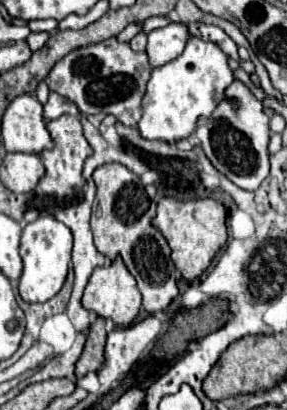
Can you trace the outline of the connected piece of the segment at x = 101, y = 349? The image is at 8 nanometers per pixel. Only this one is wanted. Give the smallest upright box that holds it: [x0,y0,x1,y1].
[75,318,107,378]

